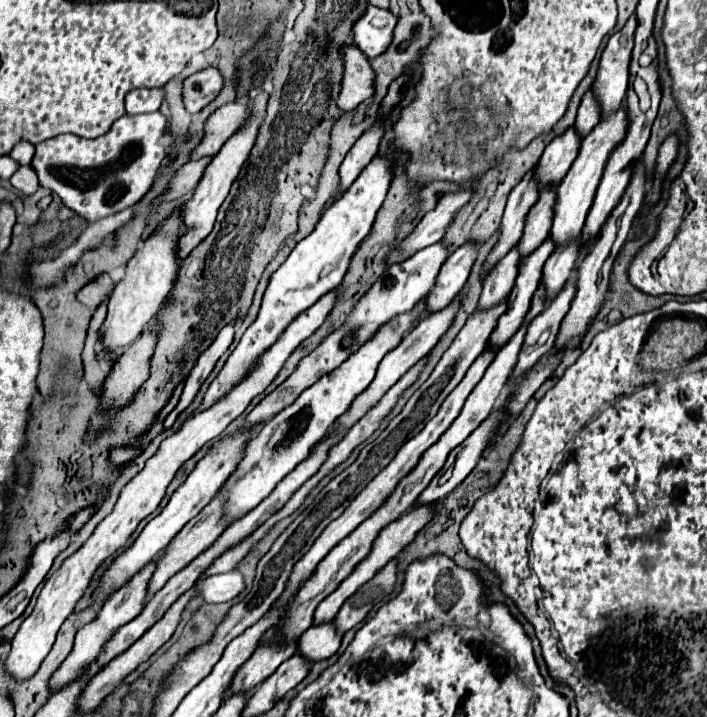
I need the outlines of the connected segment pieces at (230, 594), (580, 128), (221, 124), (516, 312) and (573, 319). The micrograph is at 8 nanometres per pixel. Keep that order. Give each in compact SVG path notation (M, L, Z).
M226 572L208 576L202 580L202 592L198 592L204 602L228 602L244 590L244 578L240 572Z
M586 92L586 96L582 98L582 104L578 108L574 130L578 132L580 138L586 138L598 122L600 122L600 118L598 118L598 104L594 102L592 92Z
M230 102L218 108L204 124L204 136L200 144L192 150L190 160L198 160L202 156L214 156L224 142L244 124L248 116L248 104Z
M548 238L546 244L542 244L536 252L532 252L528 258L522 260L516 284L508 296L508 308L502 314L502 320L498 320L498 328L494 328L494 336L490 336L490 344L486 344L486 348L494 348L494 352L498 352L502 344L506 344L506 340L510 340L514 332L518 332L522 320L526 318L526 312L530 310L530 300L538 288L542 276L542 264L548 260L552 250L554 244Z
M636 164L634 168L634 174L632 174L632 180L620 200L620 204L614 208L614 212L610 214L608 222L604 224L598 240L590 246L590 252L584 256L584 260L578 264L578 288L576 288L576 296L572 300L572 306L570 306L570 312L564 316L562 320L562 328L558 332L558 340L552 348L552 352L558 352L558 348L562 350L568 350L568 348L578 348L580 346L580 340L582 336L586 334L588 330L588 324L596 318L600 306L604 304L606 300L606 294L608 294L608 284L610 284L610 272L612 272L612 264L620 252L620 248L624 246L624 242L628 240L628 234L630 234L630 228L632 228L632 222L636 218L636 214L640 212L644 204L644 170L642 170L642 164Z

